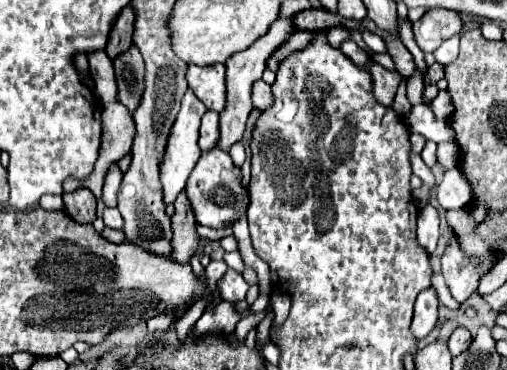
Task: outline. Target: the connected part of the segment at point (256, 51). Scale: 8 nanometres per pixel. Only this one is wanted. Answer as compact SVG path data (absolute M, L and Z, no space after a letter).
M283 17L283 19L277 19L273 21L273 25L269 27L269 33L263 35L257 43L253 43L253 47L247 47L243 51L239 51L237 55L231 55L227 61L225 61L225 67L227 67L227 105L225 105L225 111L221 111L221 143L217 145L219 149L229 149L235 141L239 141L243 137L243 131L245 131L245 121L253 109L251 105L251 89L253 89L253 83L257 79L261 79L263 71L267 69L267 61L269 57L285 43L289 41L293 35L297 33L297 27L293 23L293 17Z

